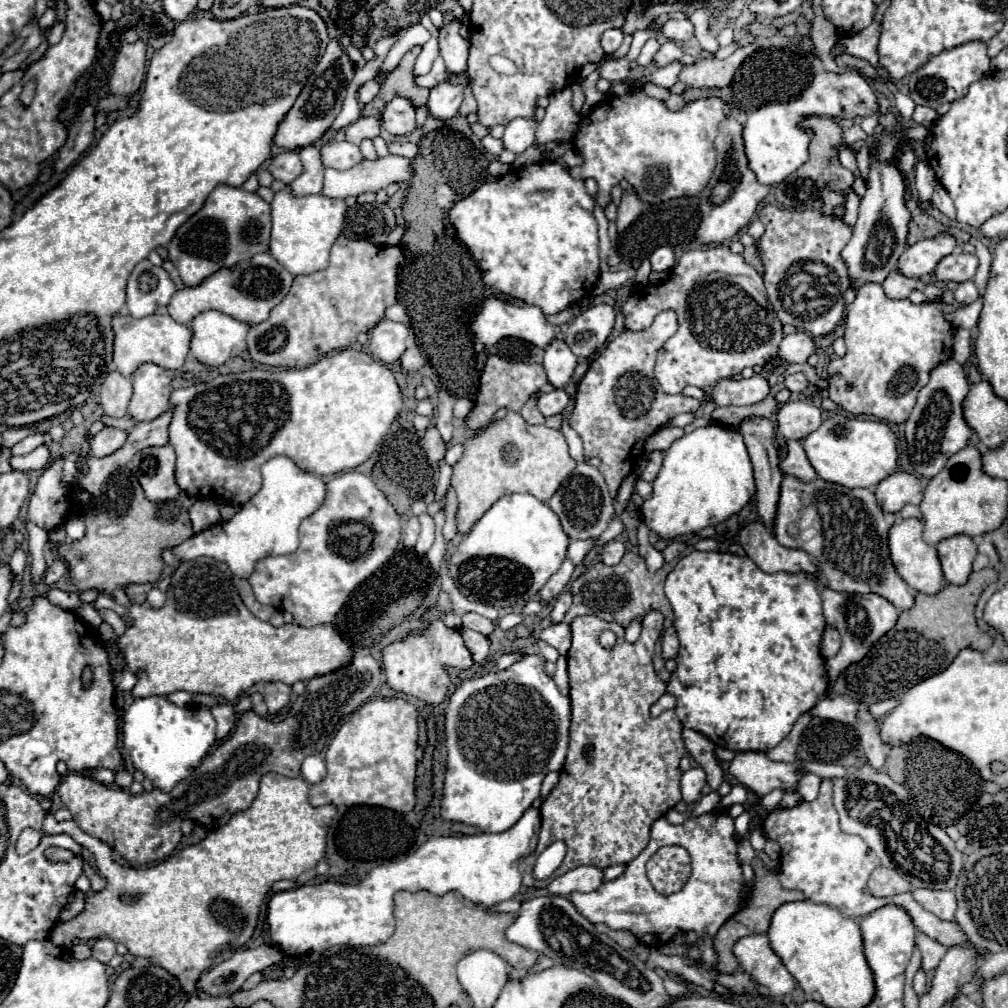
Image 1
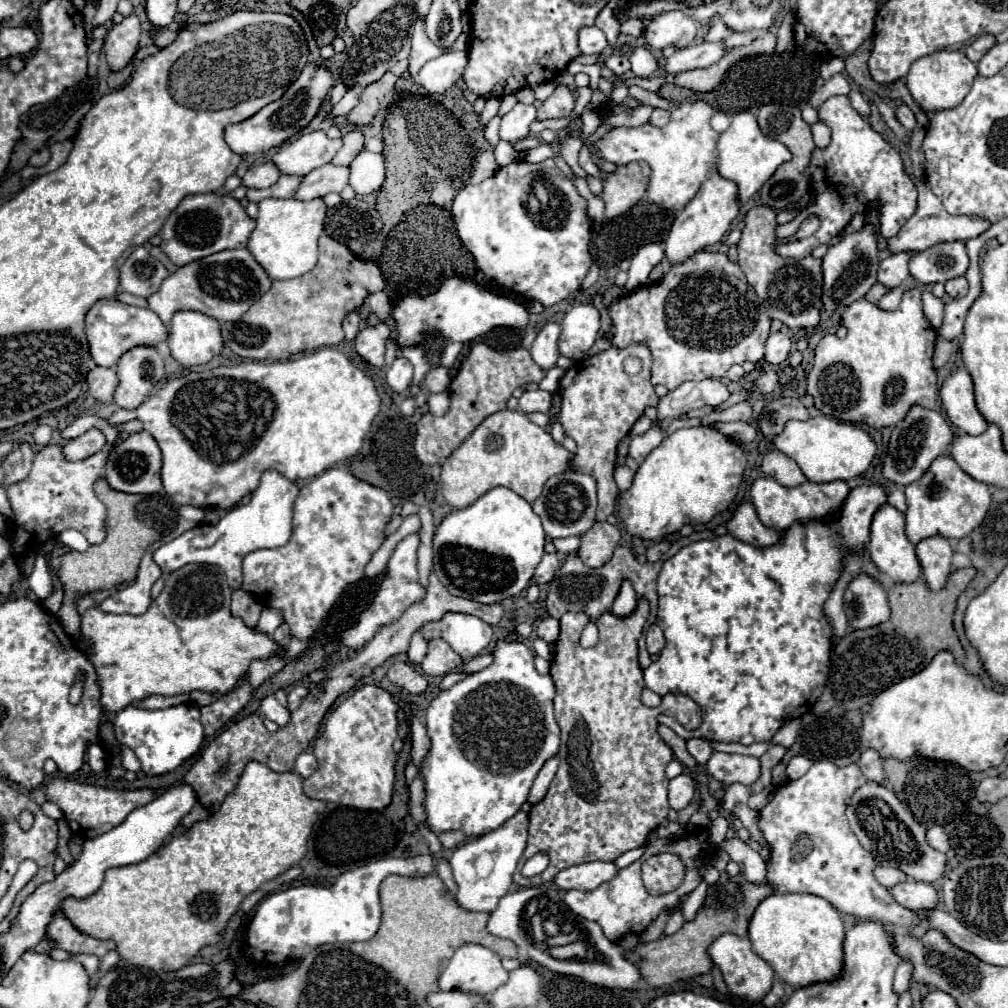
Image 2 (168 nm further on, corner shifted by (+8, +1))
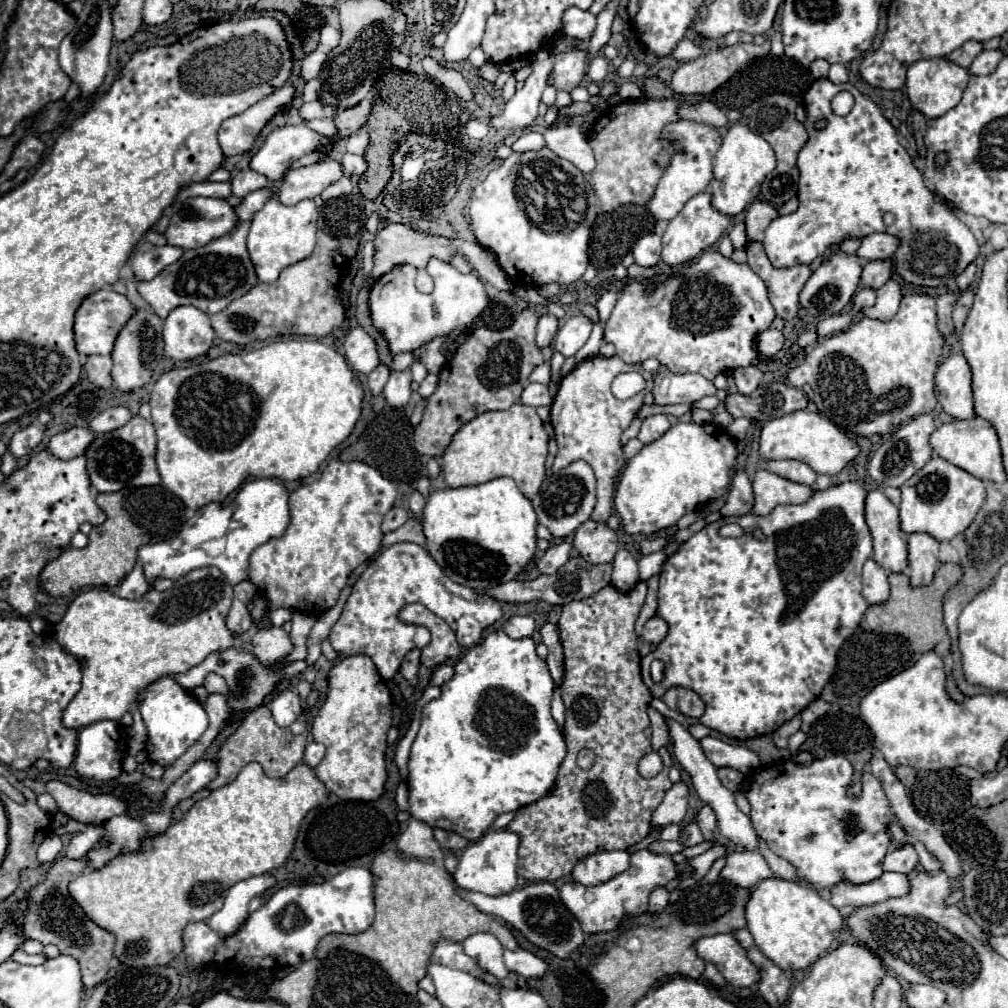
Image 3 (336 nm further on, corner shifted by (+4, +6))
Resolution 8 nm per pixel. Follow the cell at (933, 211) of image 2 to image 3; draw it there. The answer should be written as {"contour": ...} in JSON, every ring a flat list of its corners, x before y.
{"contour":[[870,234,862,240,856,254,860,254,860,258,864,260,886,260,886,258,894,258,898,246,900,246,900,240,896,236]]}

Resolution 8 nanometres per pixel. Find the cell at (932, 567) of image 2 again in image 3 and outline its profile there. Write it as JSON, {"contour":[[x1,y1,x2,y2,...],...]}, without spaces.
{"contour":[[910,534,908,536,908,562,910,562,910,582,912,586,928,586,940,568,938,560,940,542,930,534]]}

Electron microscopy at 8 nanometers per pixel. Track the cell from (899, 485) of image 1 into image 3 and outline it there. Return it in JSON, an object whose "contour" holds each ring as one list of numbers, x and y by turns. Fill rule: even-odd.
{"contour":[[842,482,838,486,826,488,826,490,816,490,814,496,800,506,794,504,784,504,784,506,776,506,776,510,772,510,772,514,768,516,740,516,740,518,720,518,718,522,708,524,706,528,702,528,698,534,694,534,690,540,686,540,684,544,680,544,680,548,668,556,668,560,662,566,660,572,660,590,658,590,658,616,662,616,668,622,668,634,666,638,658,644,656,652,650,652,648,656,641,659,641,672,646,686,650,688,654,700,652,706,662,712,666,718,680,722,684,728,690,728,692,724,696,724,696,720,690,720,682,714,670,714,670,708,662,702,662,694,670,688,670,686,684,686,684,688,692,688,696,694,702,696,702,700,706,702,706,712,704,716,698,720,700,724,728,736,734,740,748,740,748,738,756,738,762,734,770,734,774,732,780,724,792,720,796,714,800,714,810,702,814,702,824,684,830,680,830,676,834,674,836,668,836,658,838,658,838,650,842,646,842,642,854,634,862,614,866,612,868,604,864,602,860,590,862,590,862,582,860,582,860,572,862,572,862,564,872,556,872,534,866,526,866,518,864,518,864,500,866,500,866,488,858,482],[736,522,742,526,744,534,740,538,724,538,718,534,718,530,724,524],[760,528,762,534,766,536,766,540,758,540,752,536,752,530],[656,660,664,662,664,678,662,682,654,682,650,676,650,664]]}

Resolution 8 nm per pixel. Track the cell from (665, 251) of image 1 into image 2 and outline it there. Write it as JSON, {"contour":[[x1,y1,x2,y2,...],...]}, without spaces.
{"contour":[[648,243,644,247,640,247,636,251,636,255,630,261,630,269,628,269,628,281,624,285,624,289,636,291,638,287,646,285,646,279,650,275,650,271,654,269,654,265,658,265,664,259,664,249,660,243]]}

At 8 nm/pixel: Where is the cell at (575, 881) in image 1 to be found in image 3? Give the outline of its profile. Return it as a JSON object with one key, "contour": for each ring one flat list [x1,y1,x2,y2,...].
{"contour":[[626,850,598,852,578,862,572,870,572,878,584,886,596,886,624,872,628,864,630,864,630,854]]}

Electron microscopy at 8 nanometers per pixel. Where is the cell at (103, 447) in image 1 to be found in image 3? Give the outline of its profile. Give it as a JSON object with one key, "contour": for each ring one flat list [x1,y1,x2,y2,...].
{"contour":[[70,428,50,440,48,452,60,460,72,460,76,456,82,456,92,440,94,434,88,428]]}

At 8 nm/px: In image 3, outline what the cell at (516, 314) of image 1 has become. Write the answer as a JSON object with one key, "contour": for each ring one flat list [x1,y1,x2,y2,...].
{"contour":[[430,258,426,270,434,280,432,294,416,290,414,280,418,270,408,264,392,268,388,274,378,278,370,290,372,322,388,340,392,354,414,352,436,336,448,336,454,330,470,328,490,304,486,286,476,274,462,274,452,264,438,258]]}

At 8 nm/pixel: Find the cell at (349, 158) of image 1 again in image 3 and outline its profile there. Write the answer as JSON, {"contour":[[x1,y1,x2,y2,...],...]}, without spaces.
{"contour":[[304,124,284,126,274,130,264,140,260,150,250,160,250,168,278,182,284,180,286,172,292,168,292,162,300,160,304,154,328,146,330,146,328,136,322,136]]}

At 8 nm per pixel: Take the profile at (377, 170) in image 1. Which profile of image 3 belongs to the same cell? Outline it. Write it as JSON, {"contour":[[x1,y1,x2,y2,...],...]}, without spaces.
{"contour":[[326,160,312,166,294,168,284,178,278,192,278,200,290,206,306,198,316,198,324,188,338,182,342,176,344,176,342,164,336,160]]}

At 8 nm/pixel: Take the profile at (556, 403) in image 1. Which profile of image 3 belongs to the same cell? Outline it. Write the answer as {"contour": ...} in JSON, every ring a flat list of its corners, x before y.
{"contour":[[534,382,524,388,520,402,526,406,548,406,552,402,552,396,548,392,548,386]]}

